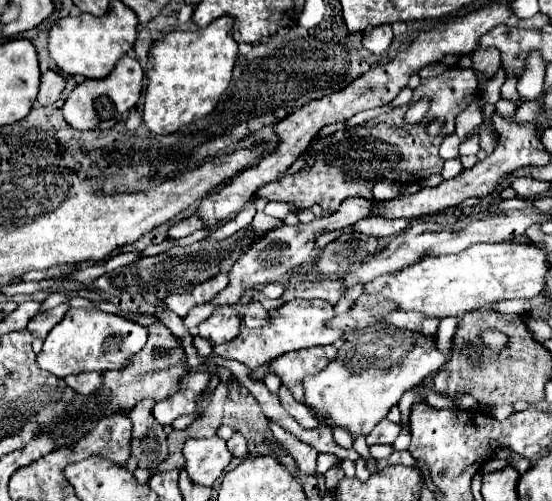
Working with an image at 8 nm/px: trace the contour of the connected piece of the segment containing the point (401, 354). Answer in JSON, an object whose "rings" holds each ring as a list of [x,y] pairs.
{"rings":[[[368,329],[366,333],[354,333],[348,335],[346,343],[338,349],[338,355],[316,375],[308,375],[302,381],[304,387],[304,403],[308,409],[314,411],[314,417],[318,419],[320,425],[326,425],[330,429],[346,429],[352,437],[358,435],[368,435],[382,419],[386,419],[388,411],[392,409],[392,405],[398,403],[400,395],[422,383],[430,373],[436,373],[444,363],[448,361],[448,357],[444,357],[438,349],[436,349],[436,341],[434,337],[424,337],[420,333],[412,333],[412,331],[404,331],[404,329]]]}

